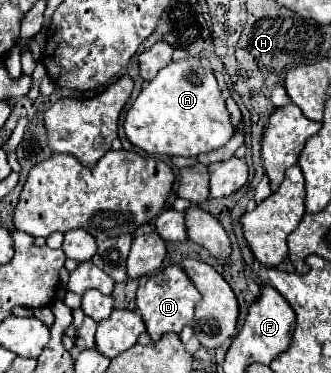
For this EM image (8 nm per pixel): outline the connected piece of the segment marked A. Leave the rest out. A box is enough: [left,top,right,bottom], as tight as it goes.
[126,57,232,157]

